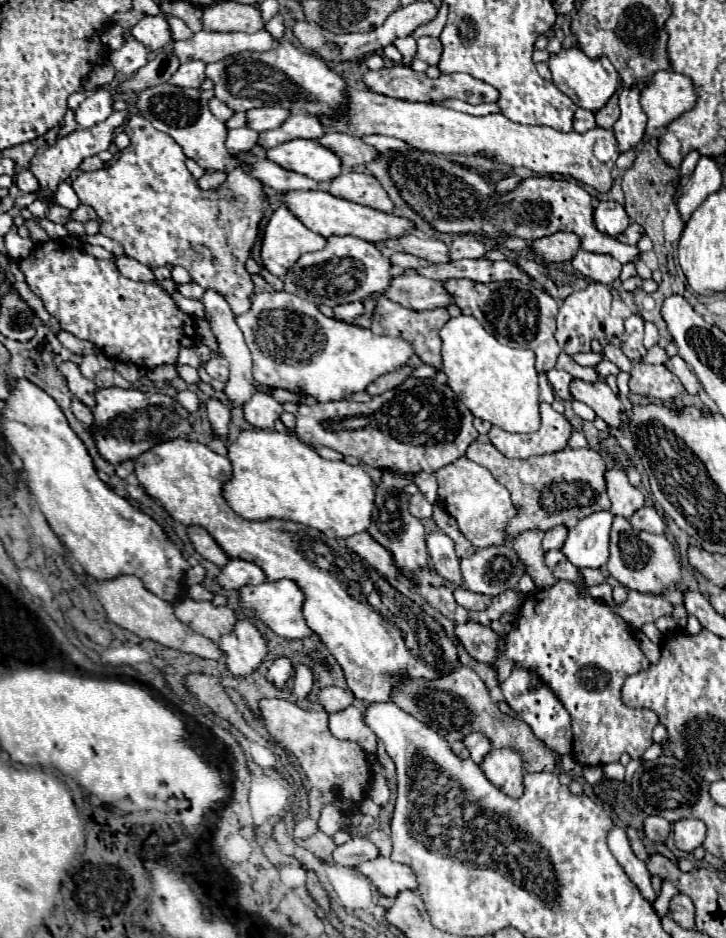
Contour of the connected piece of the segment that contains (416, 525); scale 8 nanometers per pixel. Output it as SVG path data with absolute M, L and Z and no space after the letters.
M382 471L382 479L376 485L376 519L372 519L372 525L368 529L368 533L380 543L384 545L396 565L400 567L402 575L412 575L418 567L428 565L428 551L426 551L426 531L420 519L416 519L410 511L408 511L408 495L404 491L406 485L412 483L412 475L410 473L402 473L402 471Z

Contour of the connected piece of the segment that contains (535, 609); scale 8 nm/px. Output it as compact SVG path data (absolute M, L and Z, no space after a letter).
M582 575L578 583L558 581L554 587L538 589L524 599L514 629L506 635L504 655L516 665L536 671L558 695L572 717L572 755L582 765L606 765L612 761L620 761L622 753L628 753L630 759L640 759L642 753L652 745L652 729L658 723L658 715L650 709L626 707L620 695L624 681L630 675L646 671L650 667L650 661L638 647L638 641L628 623L610 605L592 599Z

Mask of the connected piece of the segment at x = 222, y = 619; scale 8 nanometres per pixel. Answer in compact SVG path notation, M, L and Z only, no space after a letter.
M190 597L174 605L174 613L192 631L212 641L218 641L220 635L228 633L236 623L236 615L228 605L216 607L210 601L194 601Z

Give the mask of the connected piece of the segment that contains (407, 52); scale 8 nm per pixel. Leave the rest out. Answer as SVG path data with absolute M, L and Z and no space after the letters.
M408 35L408 37L396 39L392 45L404 55L404 65L410 65L412 59L414 59L414 55L416 55L416 39L412 35Z

